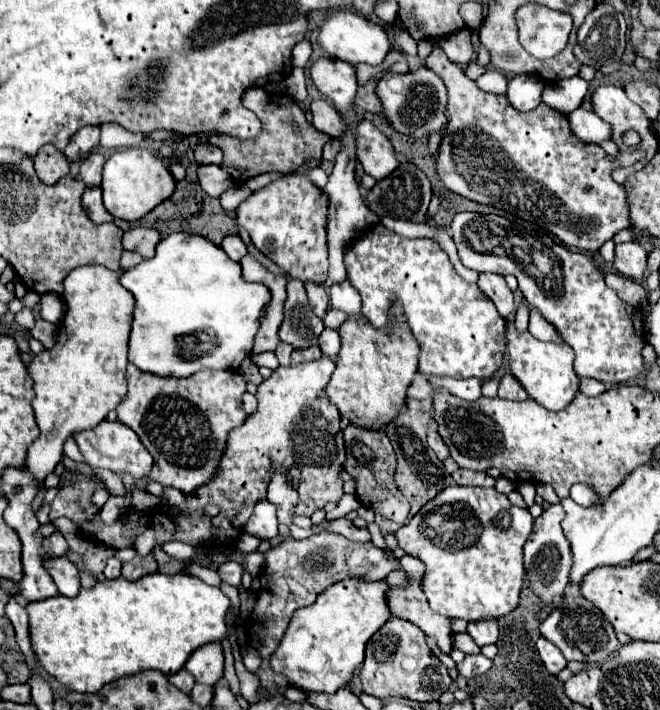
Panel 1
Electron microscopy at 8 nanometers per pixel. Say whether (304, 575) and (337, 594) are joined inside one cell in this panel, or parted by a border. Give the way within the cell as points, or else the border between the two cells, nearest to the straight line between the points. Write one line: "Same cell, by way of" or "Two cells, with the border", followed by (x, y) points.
Two cells, with the border (287, 628), (294, 611), (313, 605), (318, 595), (327, 588), (330, 588), (330, 585), (338, 584), (352, 577), (359, 577), (368, 581), (385, 580)

